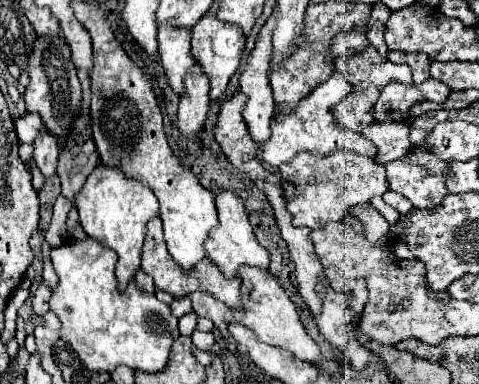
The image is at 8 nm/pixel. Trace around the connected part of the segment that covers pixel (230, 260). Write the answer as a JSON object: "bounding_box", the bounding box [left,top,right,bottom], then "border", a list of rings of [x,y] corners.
{"bounding_box":[206,192,270,280],"border":[[[220,192],[220,194],[216,194],[216,208],[218,208],[220,224],[206,238],[206,250],[208,250],[210,260],[220,268],[220,272],[228,280],[232,280],[238,276],[240,266],[246,266],[246,264],[268,270],[268,262],[270,262],[268,250],[256,240],[252,226],[250,226],[250,220],[248,220],[248,214],[246,214],[240,198],[234,192]]]}

